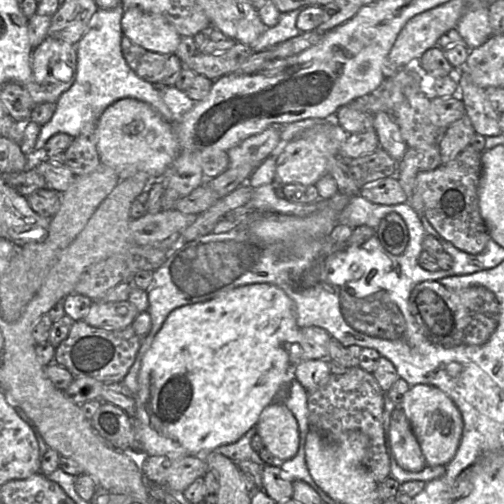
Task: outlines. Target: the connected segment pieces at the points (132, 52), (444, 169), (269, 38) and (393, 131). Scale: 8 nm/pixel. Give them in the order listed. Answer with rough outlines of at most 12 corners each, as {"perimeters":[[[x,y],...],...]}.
{"perimeters":[[[122,34],[129,67],[156,84],[167,56],[146,50]],[[482,153],[417,175],[424,216],[456,248],[491,239],[479,207]],[[302,8],[281,13],[250,45],[253,52],[298,36],[296,20]],[[374,114],[380,148],[399,163],[408,146],[391,114]]]}

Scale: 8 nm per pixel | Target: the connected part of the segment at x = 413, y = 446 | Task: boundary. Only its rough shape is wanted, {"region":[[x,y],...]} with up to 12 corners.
{"region":[[401,407],[390,419],[397,464],[409,472],[427,466]]}

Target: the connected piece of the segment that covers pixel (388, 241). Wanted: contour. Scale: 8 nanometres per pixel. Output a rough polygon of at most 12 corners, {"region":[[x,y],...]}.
{"region":[[396,212],[381,220],[376,235],[383,248],[401,255],[407,225]]}

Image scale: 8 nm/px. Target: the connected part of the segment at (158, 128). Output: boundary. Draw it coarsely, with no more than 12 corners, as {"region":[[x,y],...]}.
{"region":[[121,98],[96,122],[100,162],[119,180],[159,179],[179,153],[167,121]]}

